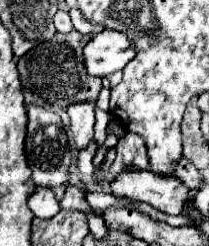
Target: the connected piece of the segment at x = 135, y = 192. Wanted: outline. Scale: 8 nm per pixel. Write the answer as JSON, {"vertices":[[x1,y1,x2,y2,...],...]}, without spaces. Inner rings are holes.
{"vertices":[[132,165,110,181,110,189,116,197,150,203,168,215,180,215,184,199,188,199,190,193,190,189,184,187,176,177,140,171]]}

